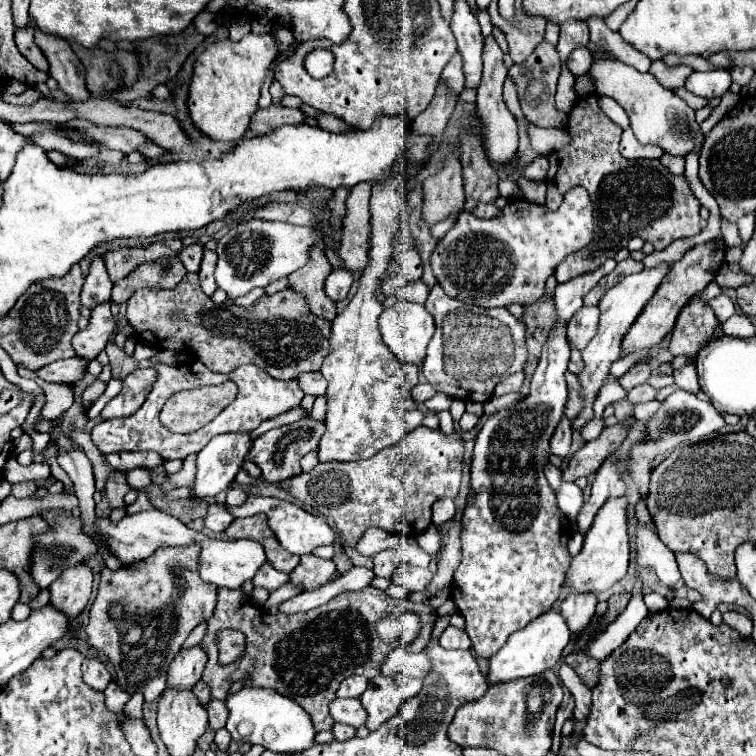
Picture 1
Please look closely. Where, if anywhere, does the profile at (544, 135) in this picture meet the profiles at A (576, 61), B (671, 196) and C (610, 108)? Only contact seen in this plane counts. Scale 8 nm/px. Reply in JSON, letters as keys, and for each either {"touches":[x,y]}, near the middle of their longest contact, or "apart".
{"A":"apart","B":{"touches":[565,145]},"C":"apart"}

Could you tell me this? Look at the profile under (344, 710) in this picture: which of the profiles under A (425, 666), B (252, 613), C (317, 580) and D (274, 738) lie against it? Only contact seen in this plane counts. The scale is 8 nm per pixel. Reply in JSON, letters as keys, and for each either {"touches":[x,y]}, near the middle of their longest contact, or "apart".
{"A":"apart","B":{"touches":[329,711]},"C":"apart","D":"apart"}

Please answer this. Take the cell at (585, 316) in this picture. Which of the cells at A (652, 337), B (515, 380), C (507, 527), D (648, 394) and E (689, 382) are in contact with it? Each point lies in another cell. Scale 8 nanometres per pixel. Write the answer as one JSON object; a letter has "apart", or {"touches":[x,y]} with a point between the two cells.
{"A":"apart","B":"apart","C":{"touches":[567,322]},"D":"apart","E":"apart"}

